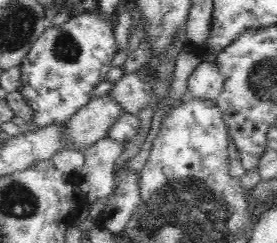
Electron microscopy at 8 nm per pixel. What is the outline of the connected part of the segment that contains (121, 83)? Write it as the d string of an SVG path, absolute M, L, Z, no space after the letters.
M135 71L125 73L115 81L115 86L109 90L106 96L116 102L123 111L132 113L145 106L150 97L150 88L146 86L146 82L142 82Z

